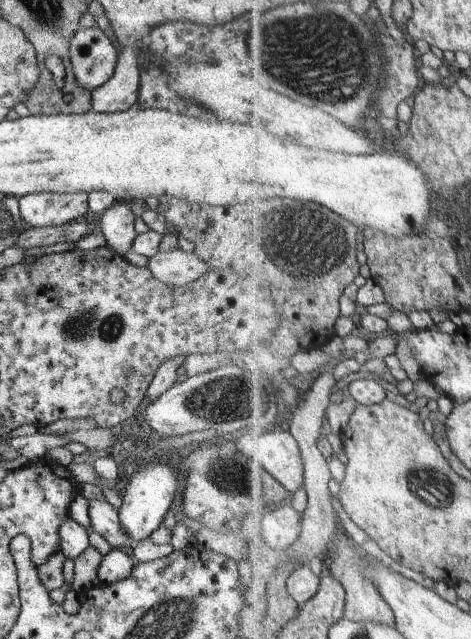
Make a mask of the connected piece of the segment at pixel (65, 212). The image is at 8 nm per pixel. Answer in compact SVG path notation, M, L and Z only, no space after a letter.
M31 193L18 197L18 213L29 227L56 227L88 212L87 193Z

